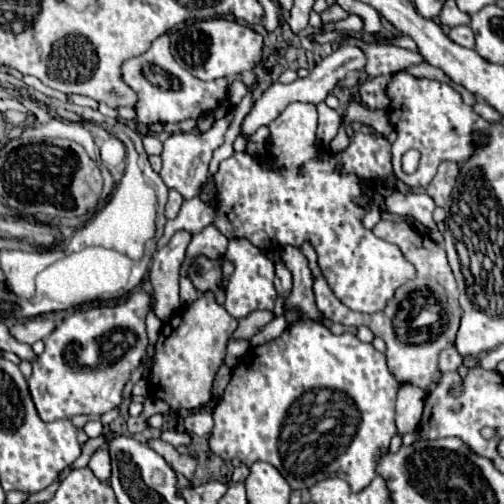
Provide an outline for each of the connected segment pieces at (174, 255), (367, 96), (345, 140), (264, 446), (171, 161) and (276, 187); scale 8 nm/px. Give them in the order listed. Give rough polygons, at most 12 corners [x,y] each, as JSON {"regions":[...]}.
{"regions":[[[176,232],[156,250],[150,284],[154,314],[166,322],[180,310],[180,264],[190,242]],[[388,76],[360,84],[358,100],[372,110],[388,108]],[[340,126],[336,138],[330,142],[334,154],[346,150],[350,138],[344,126]],[[312,320],[254,346],[210,452],[292,490],[366,488],[396,434],[386,356]],[[236,108],[206,132],[164,140],[160,176],[186,200],[200,194]],[[316,106],[270,128],[268,164],[222,160],[220,232],[310,242],[342,304],[384,310],[416,270],[316,146]]]}

